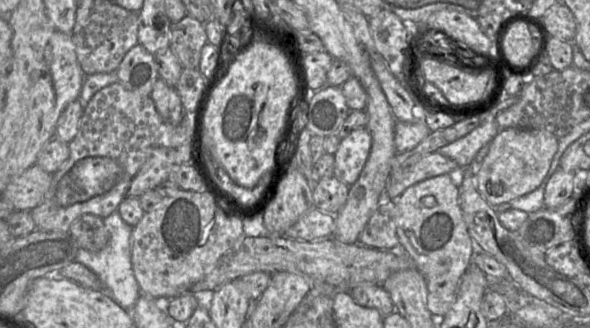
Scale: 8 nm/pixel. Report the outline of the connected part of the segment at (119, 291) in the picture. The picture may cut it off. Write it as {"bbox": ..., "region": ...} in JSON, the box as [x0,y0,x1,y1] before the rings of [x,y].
{"bbox":[75,211,141,309],"region":[[[118,211],[103,218],[103,222],[109,232],[109,241],[106,247],[98,252],[79,248],[75,261],[85,265],[97,274],[106,290],[109,291],[110,297],[122,308],[131,309],[141,295],[131,263],[131,234],[134,227],[127,224]]]}

